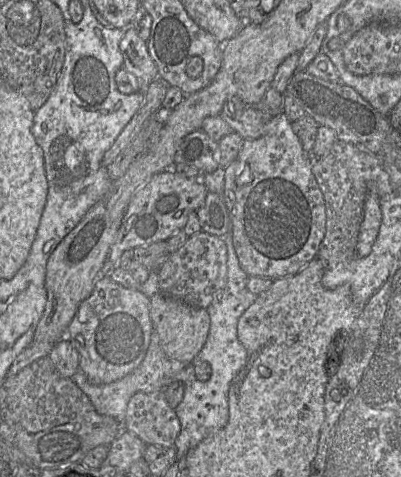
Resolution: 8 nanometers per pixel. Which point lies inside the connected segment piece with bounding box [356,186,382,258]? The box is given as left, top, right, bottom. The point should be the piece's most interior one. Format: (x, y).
(372, 215)

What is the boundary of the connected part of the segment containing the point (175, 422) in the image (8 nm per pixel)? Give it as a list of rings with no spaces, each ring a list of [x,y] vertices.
[[[163,391],[137,392],[128,402],[123,429],[133,433],[146,445],[172,447],[180,433],[180,421]]]

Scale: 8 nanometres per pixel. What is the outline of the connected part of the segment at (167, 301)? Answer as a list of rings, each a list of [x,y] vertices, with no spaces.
[[[157,292],[150,297],[150,318],[165,354],[182,364],[193,364],[208,335],[210,320],[207,310]]]

